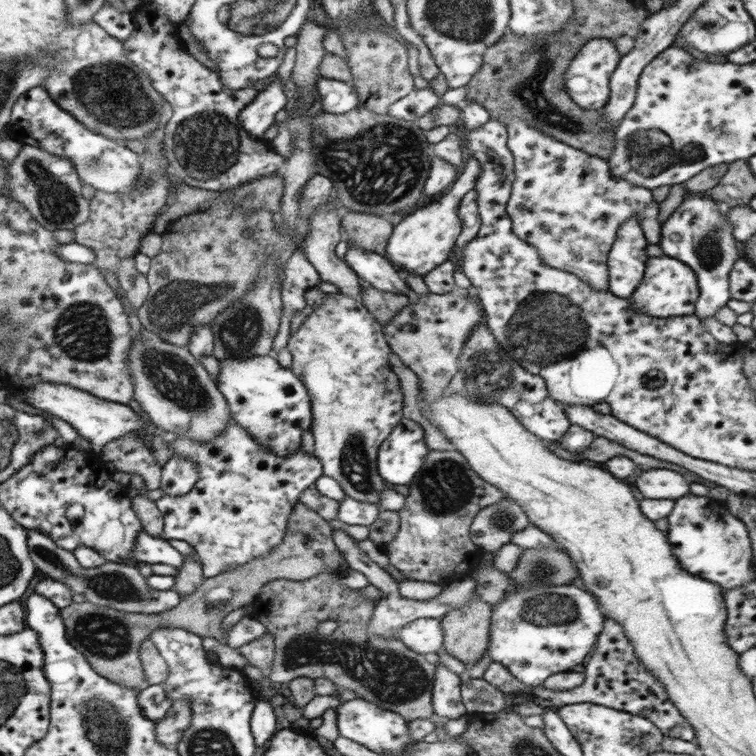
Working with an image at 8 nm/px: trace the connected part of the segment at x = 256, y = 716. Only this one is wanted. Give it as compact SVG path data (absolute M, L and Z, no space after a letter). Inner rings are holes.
M259 700L254 706L250 724L251 731L256 742L256 746L266 746L270 742L270 738L280 730L283 725L276 717L274 712L275 701Z

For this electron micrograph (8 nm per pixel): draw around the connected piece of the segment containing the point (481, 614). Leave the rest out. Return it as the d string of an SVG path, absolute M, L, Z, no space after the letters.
M476 592L473 600L468 605L463 608L452 609L452 612L448 612L441 618L442 630L444 630L443 648L455 660L462 662L465 669L474 666L486 654L490 644L491 618L491 604L483 602Z

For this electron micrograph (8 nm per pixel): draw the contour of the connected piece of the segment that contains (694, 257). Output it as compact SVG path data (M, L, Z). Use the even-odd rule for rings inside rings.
M686 196L672 215L661 225L660 242L664 254L688 264L696 272L700 295L696 300L696 316L700 322L713 318L731 299L729 274L740 258L732 224L726 220L723 204L711 197Z

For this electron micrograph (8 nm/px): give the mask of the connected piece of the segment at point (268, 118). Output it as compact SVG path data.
M275 76L269 86L258 93L239 113L239 124L254 140L262 139L265 132L275 125L275 115L287 104L281 80Z

